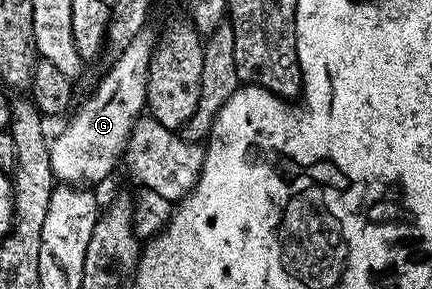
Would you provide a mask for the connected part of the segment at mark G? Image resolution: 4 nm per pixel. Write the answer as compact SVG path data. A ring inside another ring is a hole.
M143 29L127 50L105 71L93 95L77 110L77 115L65 126L65 131L52 139L49 147L54 179L61 184L93 184L101 182L122 161L129 134L138 122L147 103L147 76L153 58L155 38ZM142 110L142 111L141 111Z

